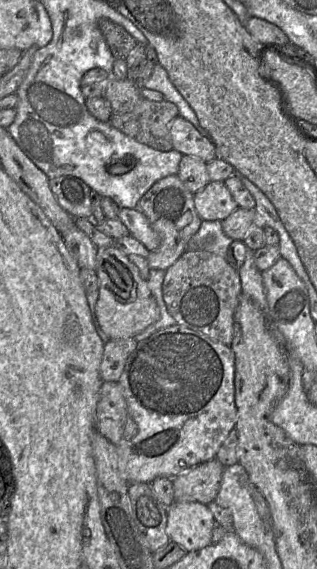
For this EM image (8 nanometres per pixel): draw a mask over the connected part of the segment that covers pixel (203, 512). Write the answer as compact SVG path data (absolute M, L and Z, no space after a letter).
M174 501L168 508L166 533L186 552L211 545L214 526L213 514L205 504Z

